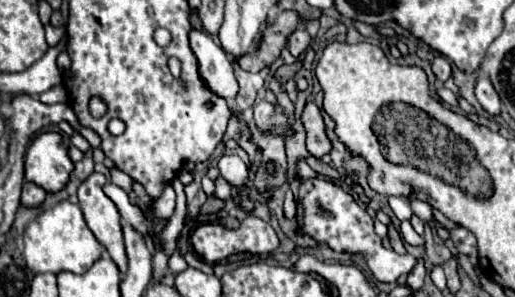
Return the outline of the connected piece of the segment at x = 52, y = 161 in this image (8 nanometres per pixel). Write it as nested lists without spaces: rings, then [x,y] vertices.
[[[57,132],[39,134],[35,138],[35,142],[27,148],[27,154],[25,154],[25,180],[39,184],[47,192],[57,192],[57,190],[65,188],[65,184],[69,182],[71,170],[73,170],[73,162],[69,160],[67,144],[61,140],[61,136]]]

